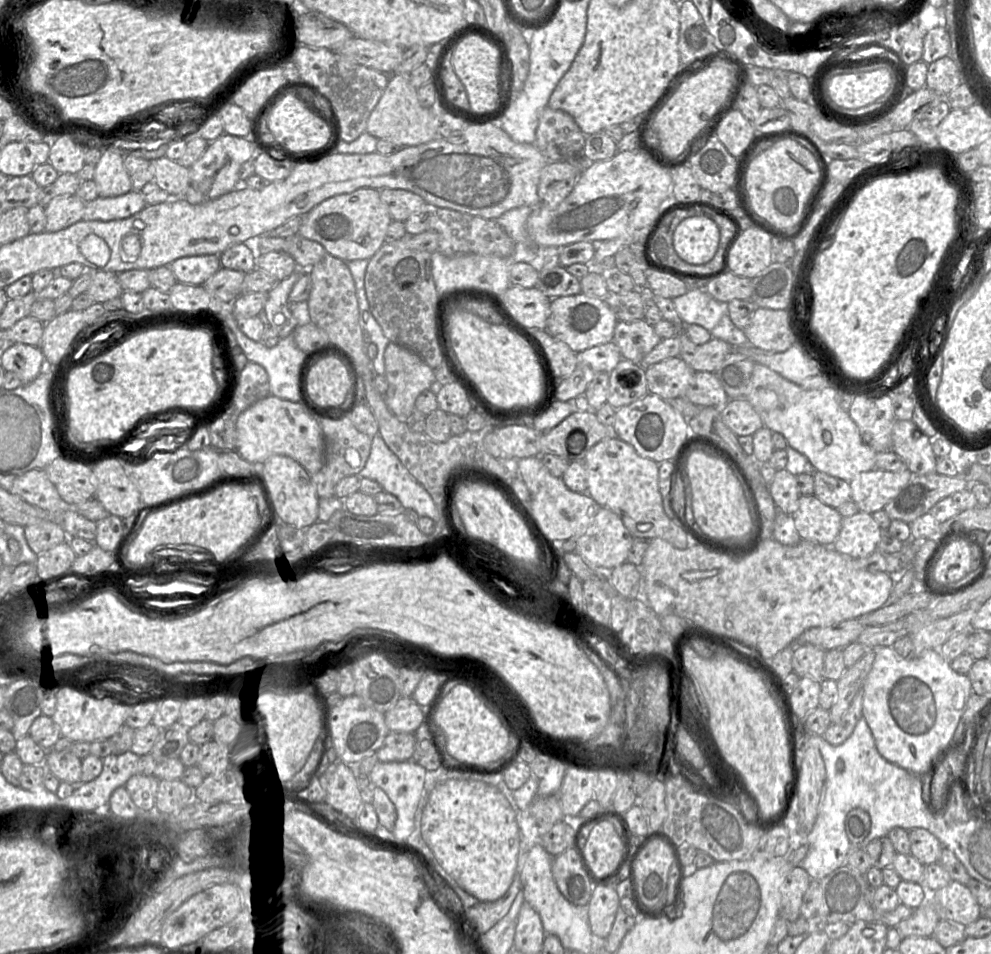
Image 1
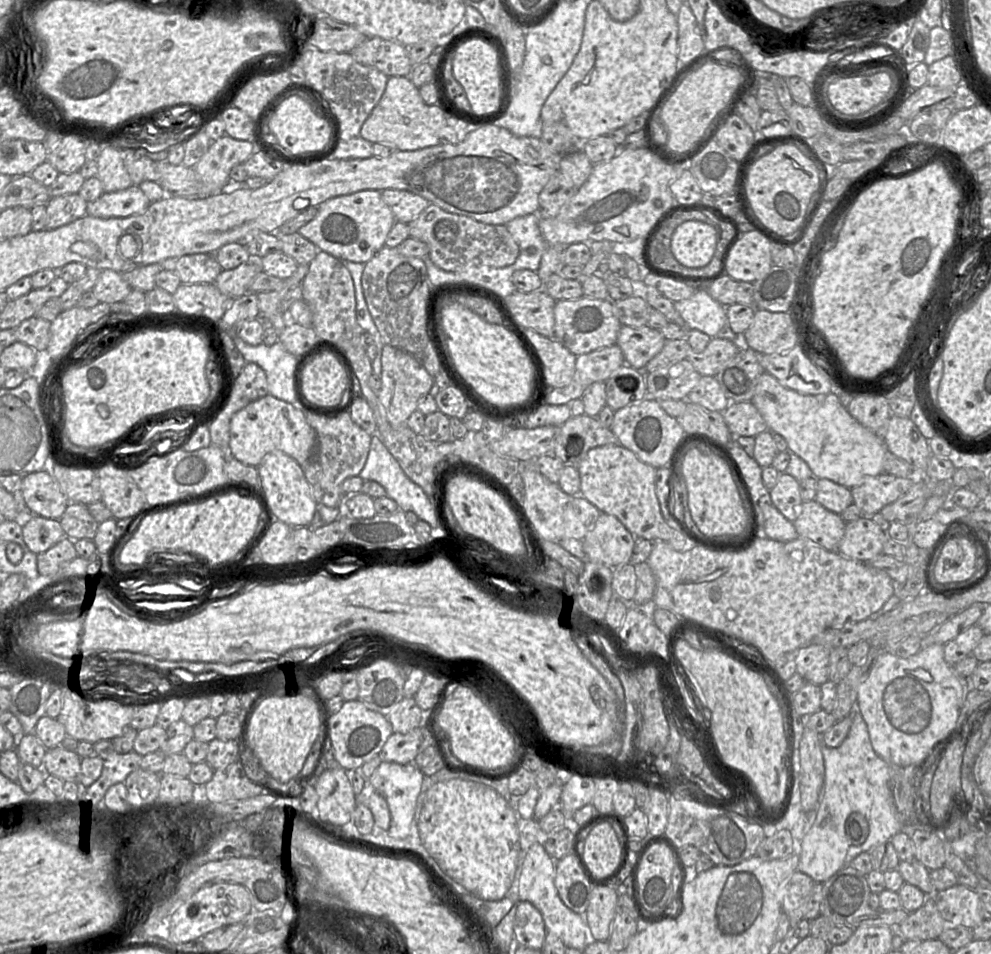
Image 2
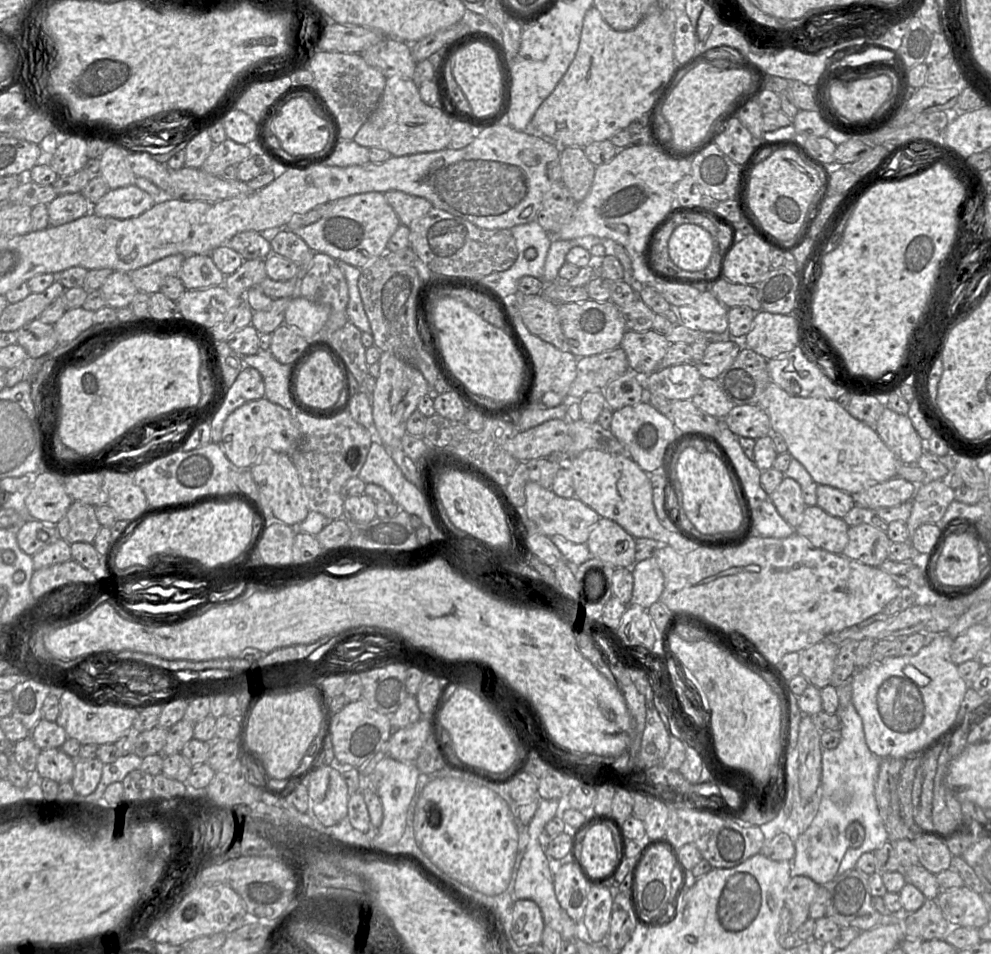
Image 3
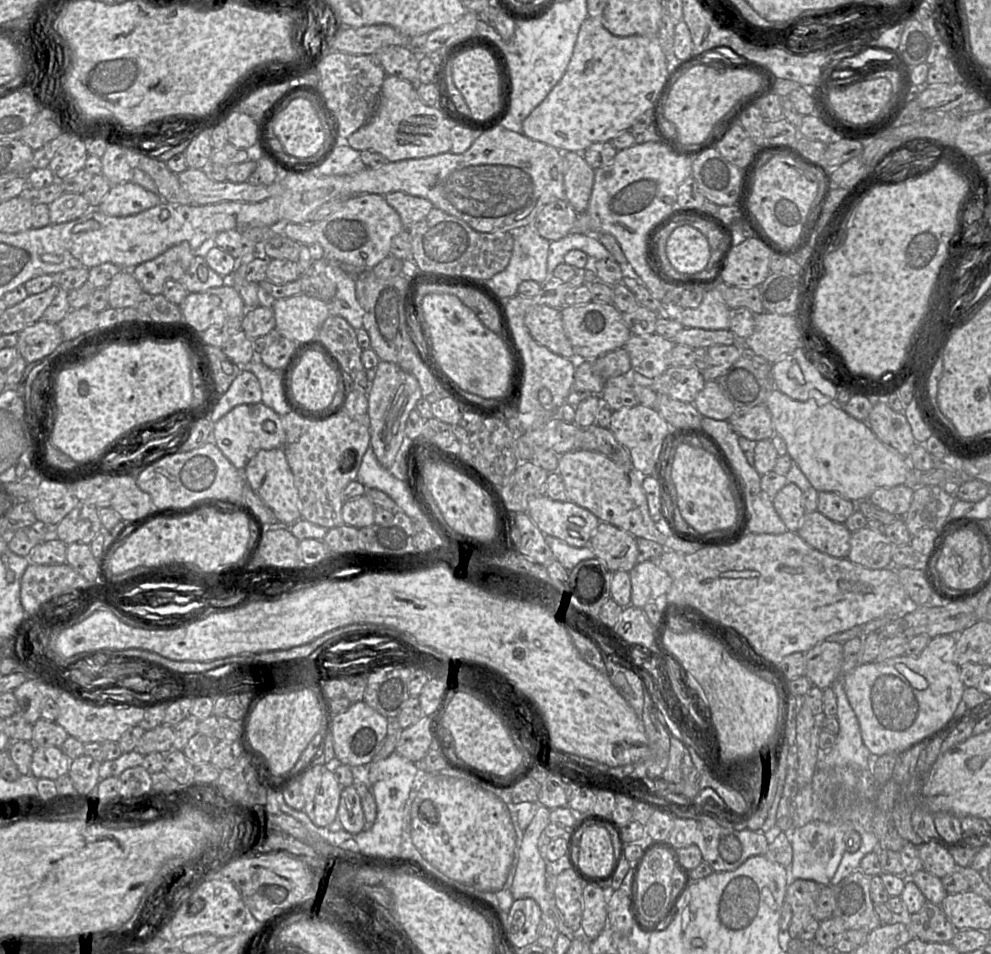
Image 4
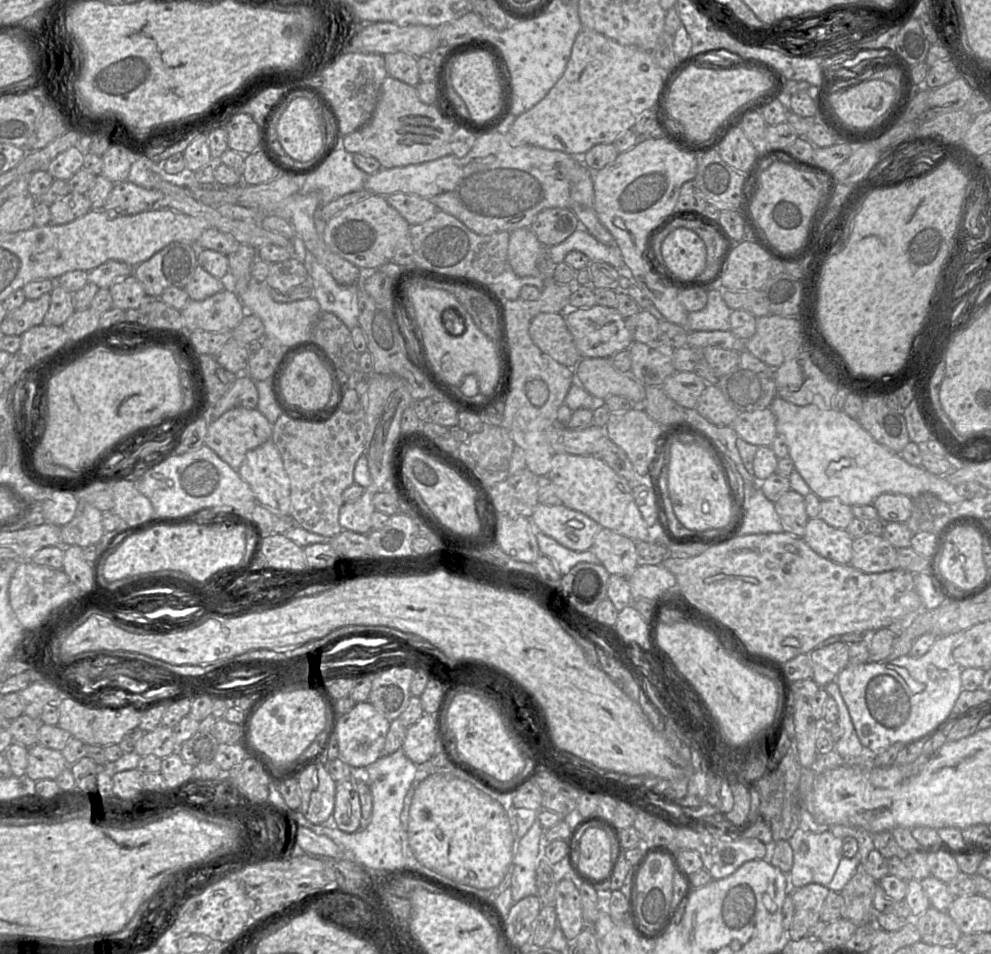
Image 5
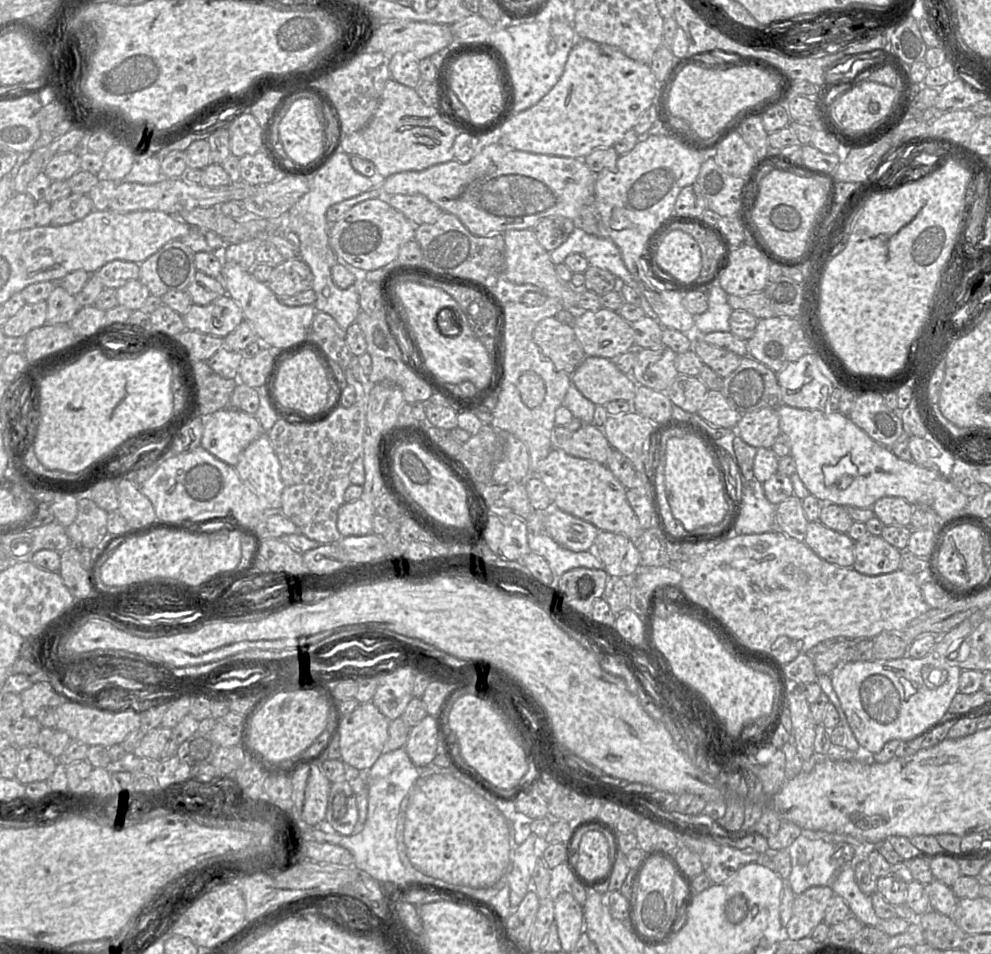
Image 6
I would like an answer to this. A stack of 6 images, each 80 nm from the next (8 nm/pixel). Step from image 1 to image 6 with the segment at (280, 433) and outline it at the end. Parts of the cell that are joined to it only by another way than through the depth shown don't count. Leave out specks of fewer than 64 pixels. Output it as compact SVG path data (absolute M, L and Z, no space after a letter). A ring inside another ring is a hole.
M224 408L205 419L201 446L217 459L235 467L243 450L263 432L255 417L241 410Z

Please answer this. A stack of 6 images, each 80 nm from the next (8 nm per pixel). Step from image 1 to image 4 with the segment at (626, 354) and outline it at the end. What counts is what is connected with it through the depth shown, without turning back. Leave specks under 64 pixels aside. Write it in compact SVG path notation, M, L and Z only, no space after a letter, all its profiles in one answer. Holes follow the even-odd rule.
M657 333L650 335L630 335L625 350L630 357L633 380L654 380L668 368L668 353L674 342Z

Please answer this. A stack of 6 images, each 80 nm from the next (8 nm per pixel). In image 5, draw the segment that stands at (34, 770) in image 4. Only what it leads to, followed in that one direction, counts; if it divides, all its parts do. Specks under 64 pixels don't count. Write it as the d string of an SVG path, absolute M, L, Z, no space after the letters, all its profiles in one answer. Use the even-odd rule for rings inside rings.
M35 744L28 748L28 764L25 775L33 781L55 780L68 766L61 751Z

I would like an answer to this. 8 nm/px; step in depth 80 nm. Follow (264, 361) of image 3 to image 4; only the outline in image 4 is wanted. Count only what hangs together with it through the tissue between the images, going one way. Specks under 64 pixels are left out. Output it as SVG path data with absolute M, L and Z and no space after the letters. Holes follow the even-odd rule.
M257 356L250 362L248 367L243 368L248 368L257 377L262 391L261 402L264 405L274 410L279 416L284 416L291 411L283 396L282 368L280 370L270 369L259 361Z

